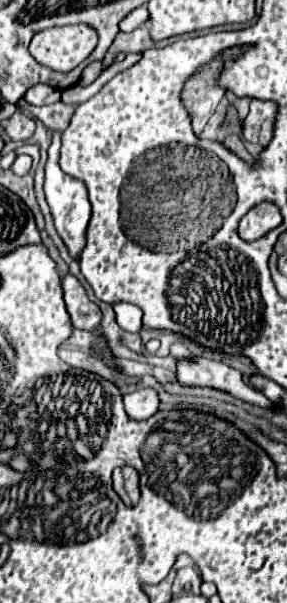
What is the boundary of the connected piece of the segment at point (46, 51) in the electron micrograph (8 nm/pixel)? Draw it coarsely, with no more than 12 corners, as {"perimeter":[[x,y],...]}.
{"perimeter":[[89,25],[53,27],[31,39],[41,65],[68,72],[91,54]]}

